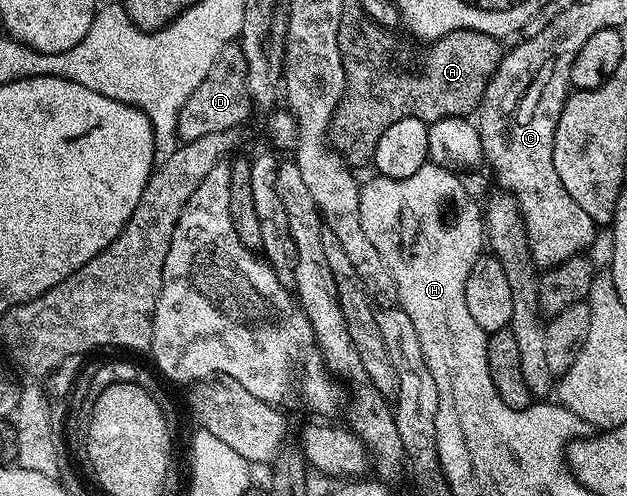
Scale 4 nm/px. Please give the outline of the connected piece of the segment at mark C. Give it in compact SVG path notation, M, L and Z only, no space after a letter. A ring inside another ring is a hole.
M574 19L559 20L559 26L550 26L551 34L537 32L537 36L523 38L515 50L515 54L508 53L505 61L499 66L491 78L491 85L485 88L485 96L481 107L483 122L481 133L483 135L483 157L491 158L492 170L499 174L499 180L504 191L513 192L519 213L522 214L523 223L530 243L531 259L540 267L546 268L556 262L569 260L573 254L582 254L587 245L595 238L597 227L588 220L585 212L563 190L563 185L553 168L553 136L555 135L555 119L561 116L563 99L572 89L571 67L567 65L567 58L575 58L575 42L583 41L579 29L575 27Z

